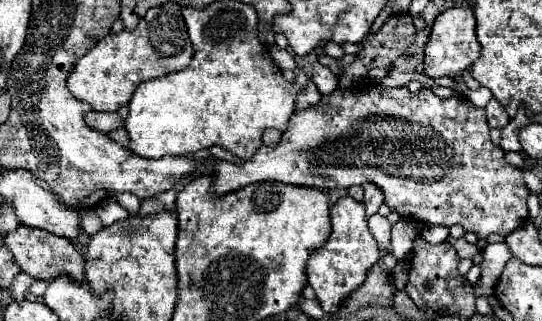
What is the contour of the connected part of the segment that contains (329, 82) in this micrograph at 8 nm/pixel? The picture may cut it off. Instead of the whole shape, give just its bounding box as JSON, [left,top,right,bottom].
[312,63,338,95]

